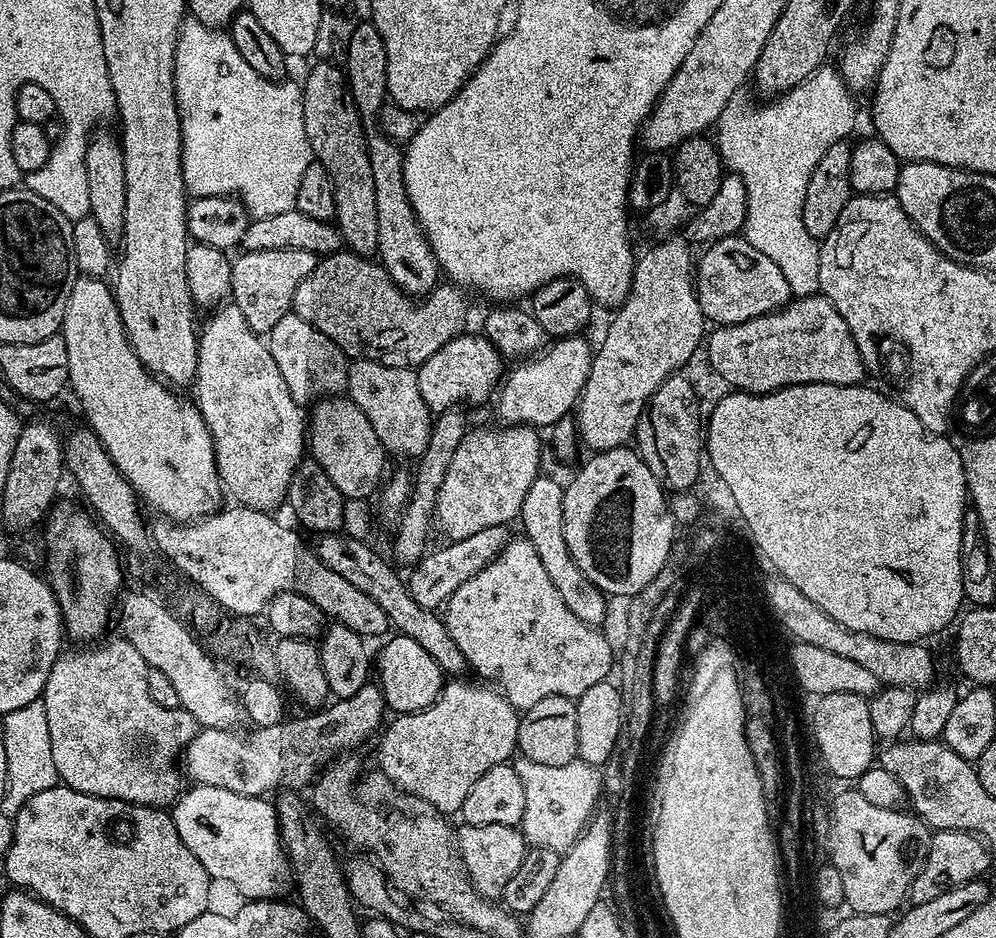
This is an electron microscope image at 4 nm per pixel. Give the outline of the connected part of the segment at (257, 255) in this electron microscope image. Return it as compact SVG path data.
M258 250L257 252L244 252L240 257L232 260L232 294L231 303L242 314L242 318L258 334L271 332L284 316L292 312L292 299L294 290L298 290L298 282L306 278L314 270L317 255L310 250Z

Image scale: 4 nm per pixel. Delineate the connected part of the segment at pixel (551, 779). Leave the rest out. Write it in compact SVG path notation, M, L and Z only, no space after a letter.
M520 758L514 767L518 778L522 778L522 790L526 790L526 810L522 821L525 837L542 848L571 848L597 811L600 787L604 784L604 776L600 773L603 771L579 758L566 762L566 766L538 766L538 762Z

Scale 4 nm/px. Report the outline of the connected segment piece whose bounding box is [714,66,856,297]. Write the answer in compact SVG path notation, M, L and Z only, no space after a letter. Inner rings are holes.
M821 66L810 78L786 93L777 95L773 104L765 108L747 108L740 98L726 105L724 113L715 125L714 143L721 161L731 171L744 179L748 195L748 209L744 219L742 235L755 250L766 254L774 266L778 266L780 275L786 278L788 291L797 297L813 295L819 289L818 266L820 265L821 241L814 239L810 230L802 224L802 202L806 198L806 186L814 166L840 140L851 137L852 127L856 124L856 104L853 93L835 67Z

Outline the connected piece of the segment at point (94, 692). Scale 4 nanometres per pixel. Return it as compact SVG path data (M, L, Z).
M117 638L113 644L108 644L105 648L98 649L97 652L67 652L65 651L56 657L54 666L46 678L46 686L42 697L46 706L46 722L50 722L50 750L54 754L54 766L57 767L59 779L67 787L78 790L82 794L101 796L112 800L125 800L128 804L145 804L147 808L162 809L167 809L175 804L181 792L185 791L186 788L185 777L178 767L178 754L183 753L187 744L195 738L198 731L196 719L179 706L175 708L158 706L158 702L154 702L154 698L150 698L148 664L142 658L142 654L138 654L138 650L134 650L134 646L129 644L127 640Z

